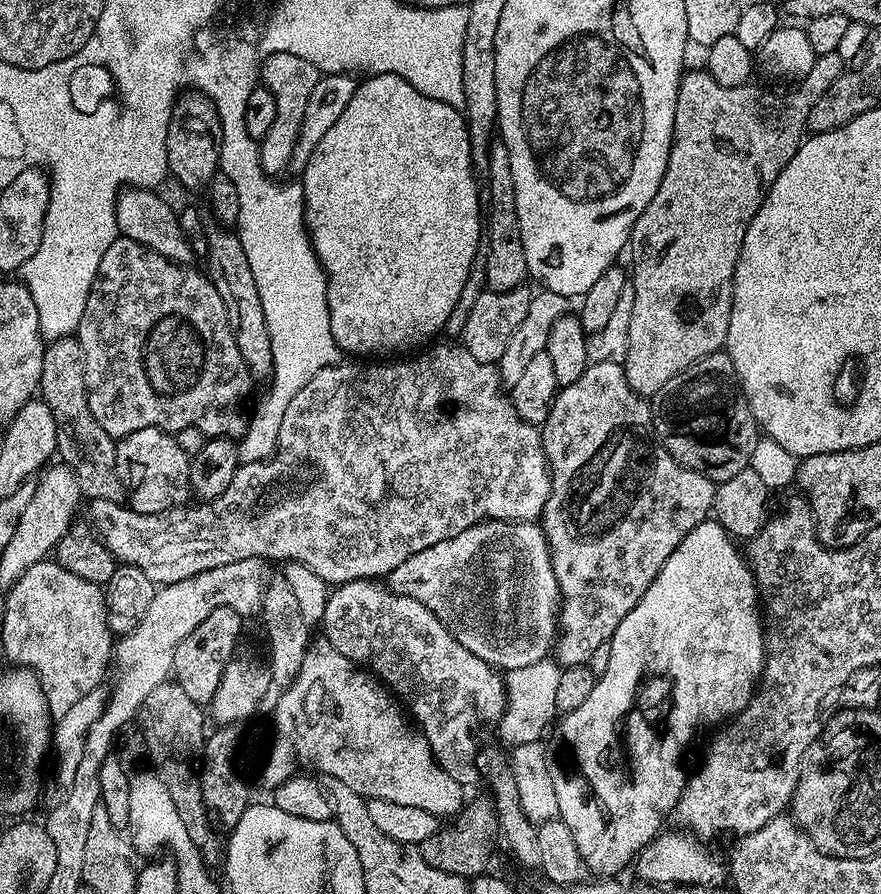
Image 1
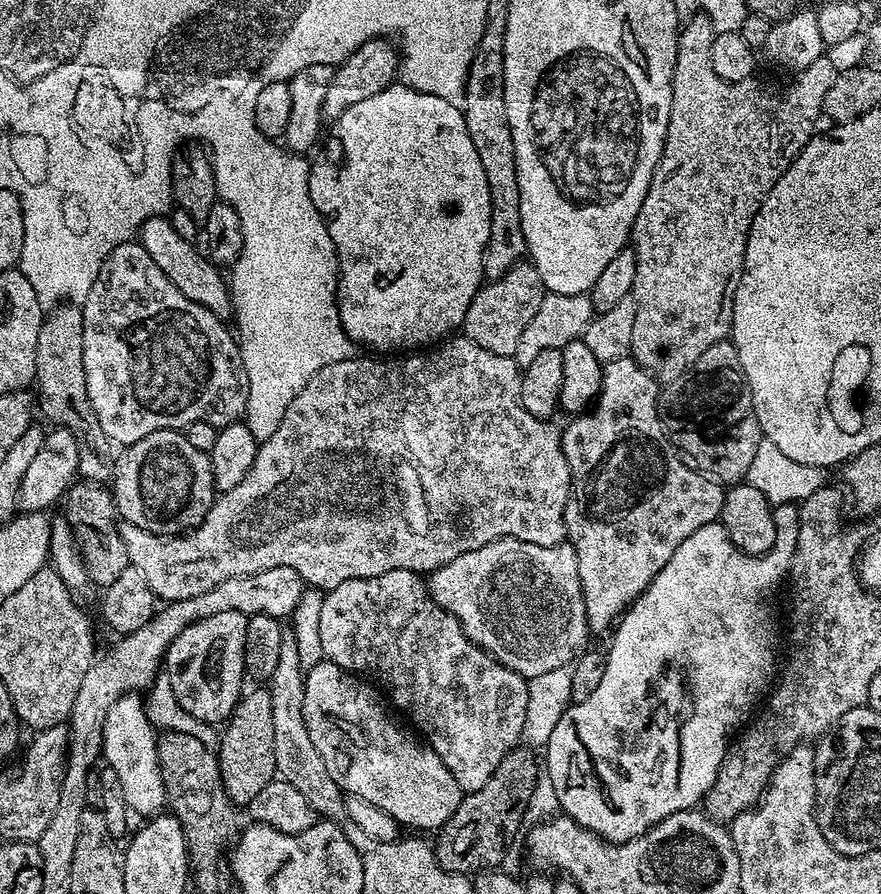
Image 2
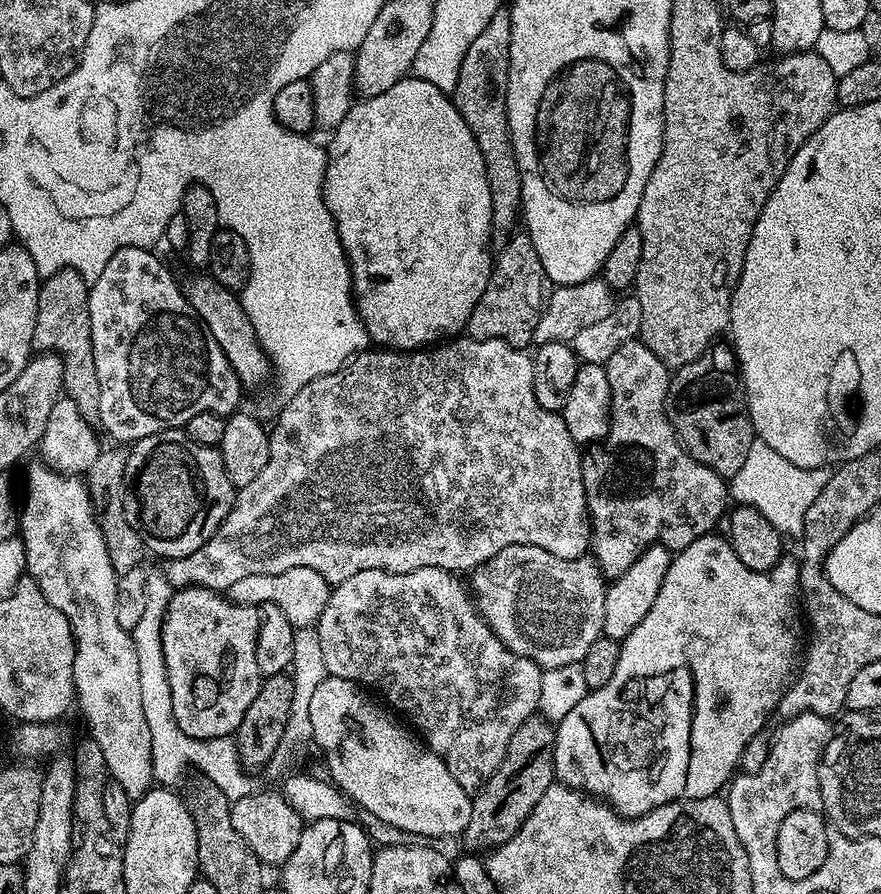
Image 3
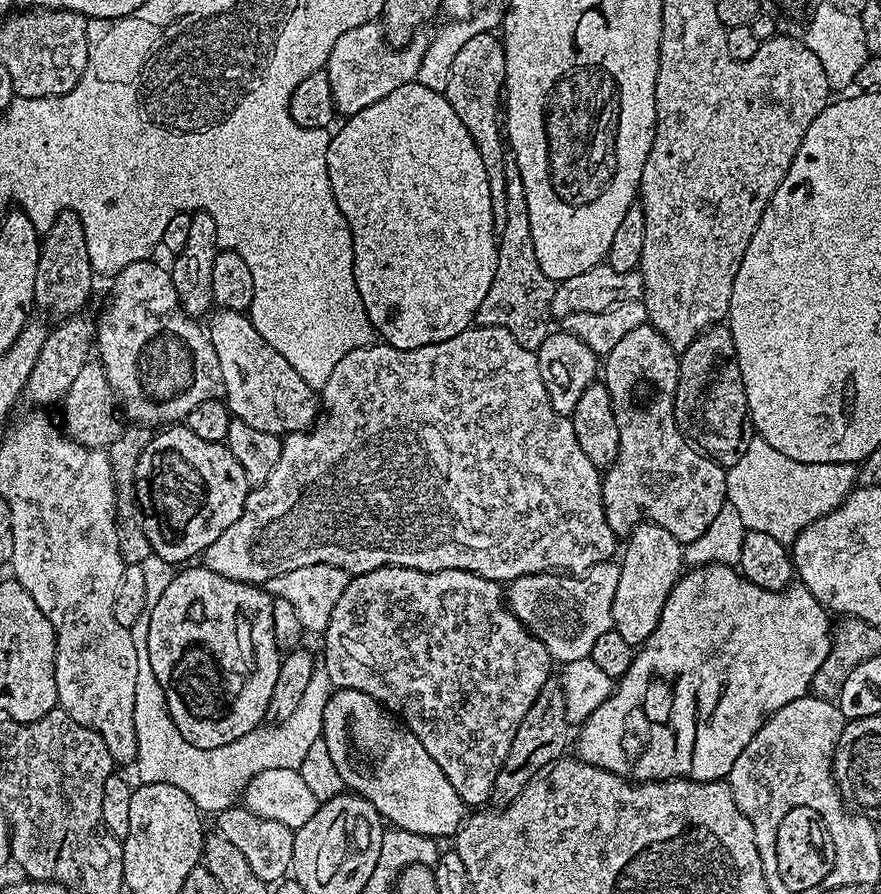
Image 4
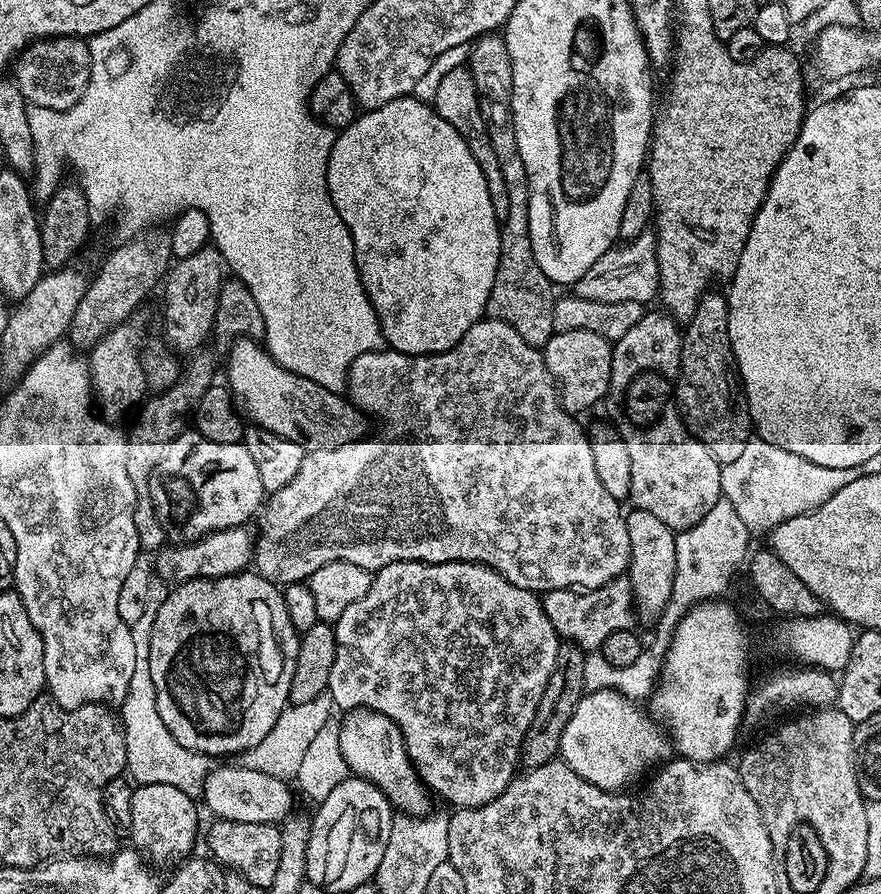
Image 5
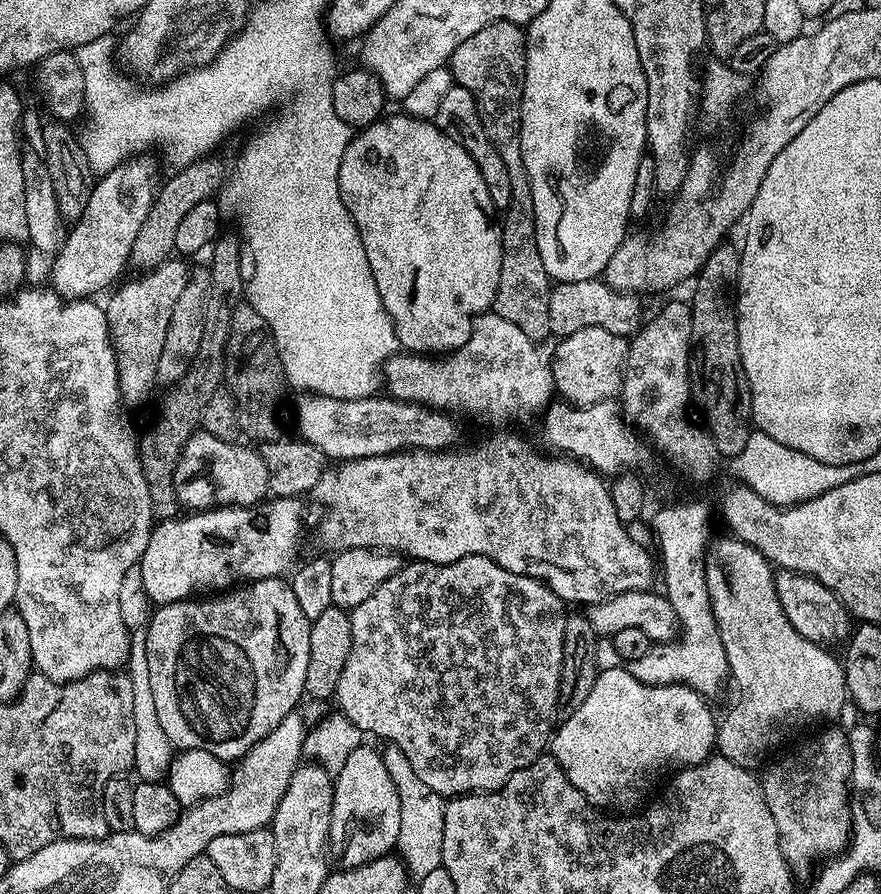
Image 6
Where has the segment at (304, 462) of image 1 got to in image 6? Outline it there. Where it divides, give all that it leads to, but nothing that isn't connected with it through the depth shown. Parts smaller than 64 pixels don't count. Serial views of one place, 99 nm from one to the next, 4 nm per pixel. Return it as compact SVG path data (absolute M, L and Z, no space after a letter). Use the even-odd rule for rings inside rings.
M489 310L477 316L466 346L457 352L435 358L428 354L397 354L384 365L382 376L395 399L438 408L457 417L469 416L484 424L508 424L519 416L543 413L553 403L552 369L536 348L537 341L526 338L518 326ZM492 436L489 438L485 444L480 444L477 448L472 448L469 452L460 452L456 450L445 450L443 452L427 452L425 448L418 448L415 450L409 450L407 452L395 452L389 456L375 456L374 458L362 458L361 460L346 460L337 463L335 466L329 467L322 474L322 478L317 482L314 489L314 497L320 504L325 504L328 507L328 517L320 524L320 544L324 548L332 548L331 550L343 550L346 548L374 548L377 550L387 550L389 552L395 552L397 554L403 554L405 557L411 558L413 561L425 560L431 564L449 564L450 562L458 562L462 558L467 556L485 556L490 558L498 566L502 566L506 570L510 570L510 574L518 574L519 576L529 576L535 580L540 580L545 584L550 590L554 590L554 594L558 594L558 598L562 601L567 602L572 606L591 606L593 604L601 604L603 600L609 600L614 598L618 594L626 594L627 592L647 592L653 587L652 579L657 579L658 568L654 563L652 565L652 558L654 562L654 556L652 556L647 547L639 545L638 542L634 542L633 538L627 533L625 525L618 518L618 510L614 510L614 502L612 501L612 493L610 491L609 485L606 483L605 477L601 476L599 472L593 472L589 470L585 465L571 459L571 458L553 458L551 455L543 456L540 452L535 452L530 445L524 440L519 440L516 436Z

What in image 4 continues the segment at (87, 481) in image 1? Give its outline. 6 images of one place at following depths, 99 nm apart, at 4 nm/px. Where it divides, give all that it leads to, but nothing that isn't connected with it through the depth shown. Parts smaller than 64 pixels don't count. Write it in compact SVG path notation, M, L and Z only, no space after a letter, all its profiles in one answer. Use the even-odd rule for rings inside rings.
M58 214L54 226L50 226L50 230L42 236L38 274L34 278L35 307L52 316L60 316L56 318L81 315L92 296L94 270L90 266L91 259L92 255L86 254L86 232L82 230L78 214Z

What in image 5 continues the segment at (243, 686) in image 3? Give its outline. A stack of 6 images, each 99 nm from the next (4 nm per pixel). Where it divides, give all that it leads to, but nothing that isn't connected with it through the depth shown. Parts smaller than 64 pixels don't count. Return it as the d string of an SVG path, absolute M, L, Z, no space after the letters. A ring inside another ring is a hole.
M255 570L235 572L232 576L199 576L196 580L177 583L169 591L168 597L155 605L154 611L156 617L150 630L150 678L154 678L158 718L162 718L166 730L170 730L170 734L174 734L174 738L182 746L209 758L232 758L248 748L258 746L258 742L262 742L262 738L266 738L266 734L274 730L274 722L278 722L278 718L284 715L285 708L289 707L290 682L294 678L294 662L298 658L301 633L290 622L290 614L286 614L283 591Z

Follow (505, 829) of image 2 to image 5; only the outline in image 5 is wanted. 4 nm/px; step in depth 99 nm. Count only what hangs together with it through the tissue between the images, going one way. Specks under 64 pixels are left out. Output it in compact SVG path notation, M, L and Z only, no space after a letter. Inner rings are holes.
M561 643L558 658L554 662L554 674L550 674L550 682L546 682L546 690L538 702L534 722L530 722L530 730L526 730L526 738L520 747L519 763L521 765L535 766L557 759L562 730L566 730L566 722L570 722L570 714L574 714L578 702L586 692L583 682L585 653L585 649L579 648L577 644Z

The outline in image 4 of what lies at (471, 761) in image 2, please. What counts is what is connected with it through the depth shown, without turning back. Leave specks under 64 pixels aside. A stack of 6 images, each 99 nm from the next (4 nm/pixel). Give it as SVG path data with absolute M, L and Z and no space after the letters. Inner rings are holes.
M393 564L388 568L361 572L349 579L342 598L338 598L338 606L334 606L334 614L330 616L328 629L323 632L322 640L324 640L322 667L324 673L328 675L328 681L332 684L333 689L362 690L362 694L370 694L370 698L374 698L389 712L399 717L408 731L416 735L418 742L422 742L422 746L426 746L426 754L430 754L430 758L434 758L434 762L438 762L442 774L446 774L446 778L450 778L450 786L454 786L454 790L458 790L465 805L484 806L488 799L493 799L496 779L510 754L510 742L514 742L514 734L518 730L522 718L526 718L526 710L530 710L530 706L534 706L534 698L538 698L542 686L550 678L548 667L553 667L554 664L546 646L542 646L540 639L533 636L524 627L524 623L510 611L505 593L497 581L487 580L466 570L423 572L413 568L399 568Z

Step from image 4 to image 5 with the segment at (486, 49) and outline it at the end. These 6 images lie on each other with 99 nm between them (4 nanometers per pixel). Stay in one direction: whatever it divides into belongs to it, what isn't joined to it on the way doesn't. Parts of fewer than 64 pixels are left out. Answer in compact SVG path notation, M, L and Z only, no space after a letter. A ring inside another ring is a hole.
M461 66L450 70L446 78L442 78L439 83L438 94L435 94L431 105L436 109L438 115L446 118L458 134L470 146L470 154L474 154L474 162L482 166L482 174L486 178L486 186L490 190L490 202L494 202L494 214L497 220L504 221L506 210L510 206L510 198L506 198L506 181L502 178L502 166L498 162L498 157L494 154L494 146L490 146L490 134L486 130L486 122L482 118L482 110L478 102L478 90L474 86L474 78L467 67Z

